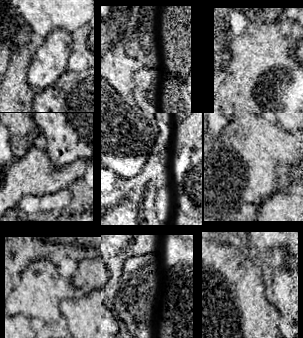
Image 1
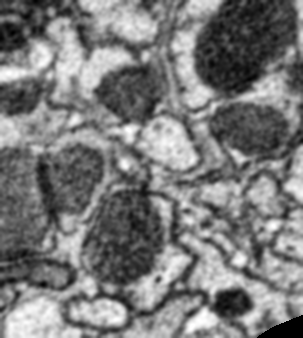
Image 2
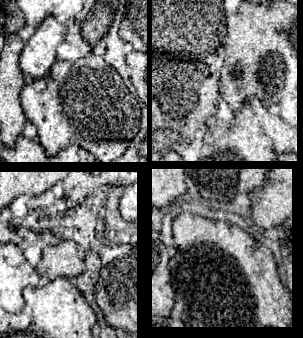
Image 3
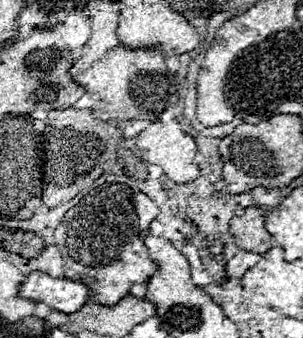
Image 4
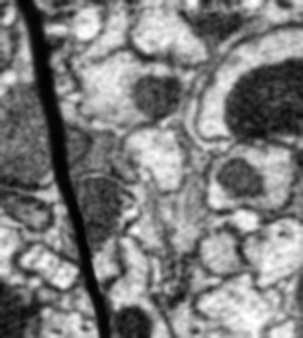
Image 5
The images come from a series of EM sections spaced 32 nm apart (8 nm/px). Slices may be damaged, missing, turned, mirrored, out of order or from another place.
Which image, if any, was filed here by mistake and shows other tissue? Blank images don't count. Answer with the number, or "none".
none

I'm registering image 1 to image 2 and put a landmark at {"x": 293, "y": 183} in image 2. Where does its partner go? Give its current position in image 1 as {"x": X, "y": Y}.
{"x": 97, "y": 302}

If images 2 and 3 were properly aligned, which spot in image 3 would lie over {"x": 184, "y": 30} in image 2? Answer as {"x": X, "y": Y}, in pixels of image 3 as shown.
{"x": 249, "y": 250}

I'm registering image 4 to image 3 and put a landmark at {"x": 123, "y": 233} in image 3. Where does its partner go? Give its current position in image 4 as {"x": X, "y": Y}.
{"x": 214, "y": 172}

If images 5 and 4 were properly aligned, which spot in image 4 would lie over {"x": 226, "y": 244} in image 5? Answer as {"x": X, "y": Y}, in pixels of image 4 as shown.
{"x": 252, "y": 223}

